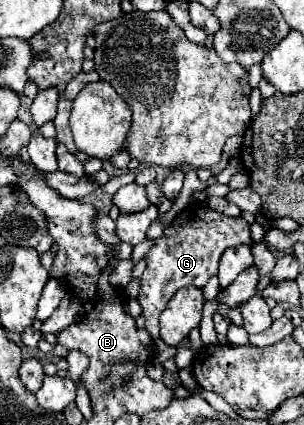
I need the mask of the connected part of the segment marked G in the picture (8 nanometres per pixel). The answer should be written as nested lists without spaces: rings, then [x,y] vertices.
[[[204,204],[186,206],[166,228],[164,236],[156,240],[156,244],[146,254],[146,270],[142,274],[138,302],[142,306],[142,314],[146,316],[146,330],[152,340],[160,338],[158,316],[166,308],[168,300],[184,286],[204,286],[212,274],[216,274],[218,260],[222,252],[230,246],[250,244],[250,224],[240,216],[230,218],[222,212],[208,210]]]

